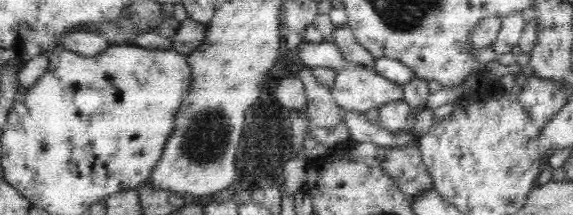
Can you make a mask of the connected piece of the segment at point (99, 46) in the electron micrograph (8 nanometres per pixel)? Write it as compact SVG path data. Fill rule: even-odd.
M81 28L73 29L58 38L62 49L81 54L85 57L97 56L105 52L111 45L109 39L98 31L83 31Z

